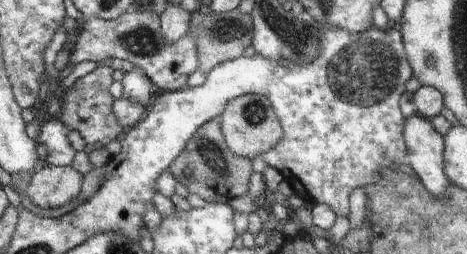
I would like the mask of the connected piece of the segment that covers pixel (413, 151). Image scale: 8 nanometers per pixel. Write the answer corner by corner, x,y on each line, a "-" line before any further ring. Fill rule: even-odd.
415,113
408,116
404,142
407,144
407,163
415,169
428,192
436,198
446,198
451,184
444,172
446,138
434,130
430,119

